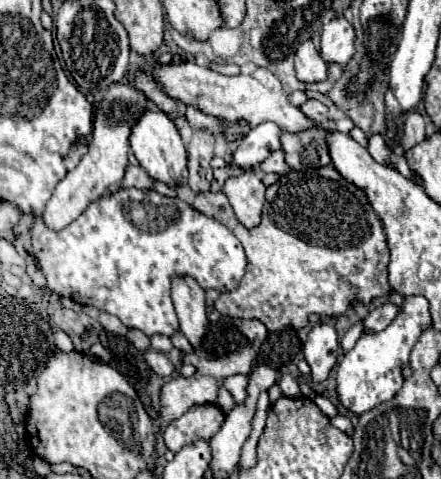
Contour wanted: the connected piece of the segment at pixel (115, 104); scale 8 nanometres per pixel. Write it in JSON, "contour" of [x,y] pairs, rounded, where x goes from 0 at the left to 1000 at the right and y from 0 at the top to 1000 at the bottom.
{"contour":[[[259,173],[259,182],[245,182],[240,203],[227,211],[227,223],[213,236],[213,273],[200,319],[186,328],[181,344],[127,386],[127,399],[104,428],[104,441],[95,445],[95,461],[109,478],[141,482],[168,457],[177,457],[204,424],[222,420],[227,411],[245,407],[268,390],[290,344],[295,265],[317,248],[322,232],[331,232],[336,223],[340,211],[322,194],[304,190],[290,173]]]}

